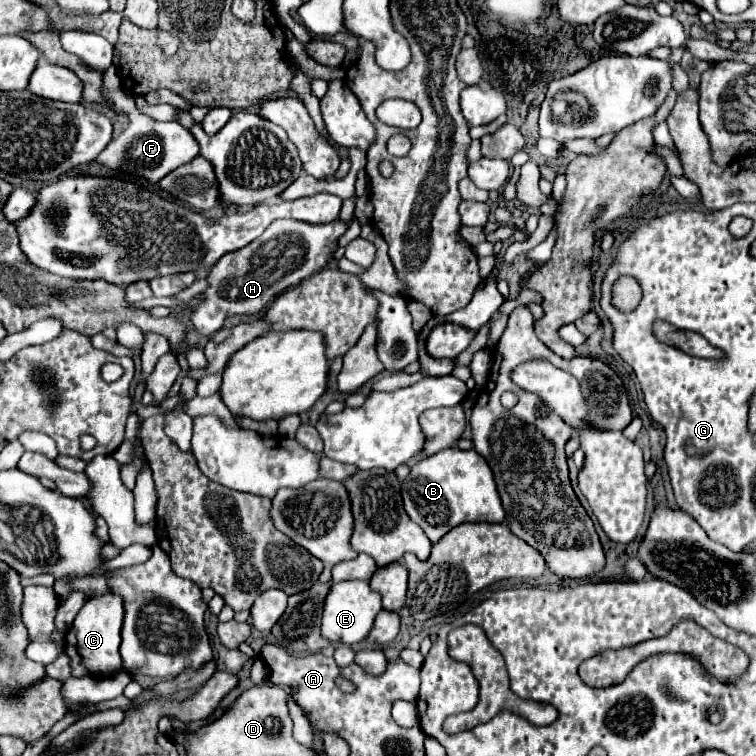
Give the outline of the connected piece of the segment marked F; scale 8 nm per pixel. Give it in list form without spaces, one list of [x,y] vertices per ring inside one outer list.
[[[111,66],[104,73],[102,93],[108,100],[124,109],[129,118],[128,128],[116,140],[112,140],[108,144],[108,148],[104,148],[104,152],[100,152],[100,156],[96,158],[100,164],[108,166],[110,172],[122,170],[122,172],[142,176],[150,182],[158,182],[168,172],[180,168],[182,164],[188,164],[192,158],[196,158],[200,154],[196,138],[192,136],[190,130],[180,126],[178,122],[158,122],[158,120],[138,112],[132,102],[134,101],[133,94],[123,89],[122,79],[115,66]]]

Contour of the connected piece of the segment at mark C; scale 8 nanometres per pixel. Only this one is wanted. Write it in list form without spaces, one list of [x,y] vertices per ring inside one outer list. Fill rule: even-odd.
[[[116,594],[86,598],[84,606],[74,618],[74,626],[66,634],[66,654],[72,660],[72,676],[110,676],[122,670],[122,658],[118,652],[120,630],[124,620],[124,602]]]

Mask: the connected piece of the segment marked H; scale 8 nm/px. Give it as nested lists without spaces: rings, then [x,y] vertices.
[[[336,218],[328,224],[308,224],[298,220],[274,220],[260,238],[252,244],[224,254],[208,272],[208,288],[204,290],[206,302],[192,310],[194,328],[212,336],[218,332],[226,318],[234,314],[262,314],[280,292],[300,284],[300,280],[320,272],[334,256],[338,238],[348,230],[348,222]]]

